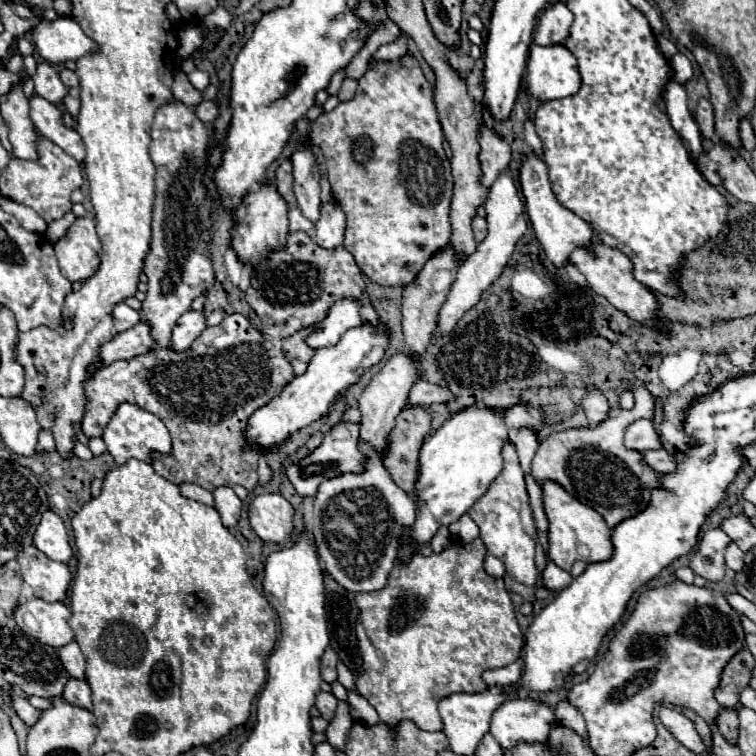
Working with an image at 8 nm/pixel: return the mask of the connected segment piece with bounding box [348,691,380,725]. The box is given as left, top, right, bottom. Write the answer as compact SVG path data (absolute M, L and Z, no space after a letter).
M350 691L350 693L348 693L348 701L350 701L350 705L352 705L352 717L354 717L356 721L366 723L366 725L374 725L374 723L380 721L380 719L378 719L378 713L374 711L374 707L372 707L366 699L362 699L360 693Z

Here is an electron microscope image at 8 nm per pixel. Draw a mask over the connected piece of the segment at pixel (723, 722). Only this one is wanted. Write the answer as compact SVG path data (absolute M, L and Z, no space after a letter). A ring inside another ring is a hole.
M722 709L720 717L718 717L718 729L722 731L722 735L728 743L736 745L736 741L738 741L738 715L736 715L736 711Z

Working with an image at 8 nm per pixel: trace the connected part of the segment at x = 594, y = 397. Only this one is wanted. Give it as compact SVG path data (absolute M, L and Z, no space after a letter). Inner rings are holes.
M586 385L584 387L584 397L582 397L580 407L584 409L590 425L602 423L606 419L606 415L608 415L608 409L610 409L604 393L598 387L594 387L594 385Z

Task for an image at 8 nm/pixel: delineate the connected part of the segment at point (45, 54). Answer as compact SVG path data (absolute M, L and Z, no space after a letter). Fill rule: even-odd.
M58 17L56 21L40 21L34 29L36 51L48 63L76 61L88 53L100 51L98 43L90 39L72 17Z

